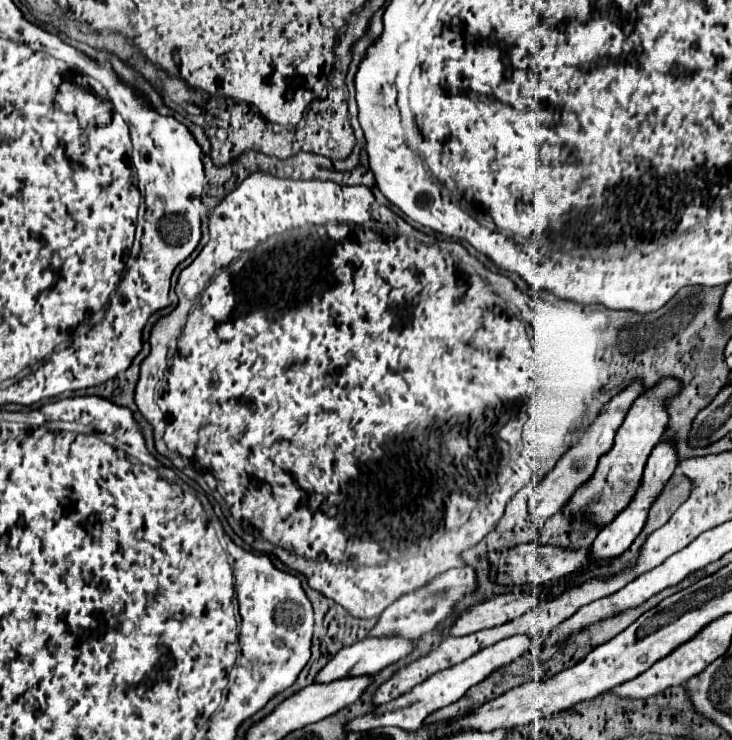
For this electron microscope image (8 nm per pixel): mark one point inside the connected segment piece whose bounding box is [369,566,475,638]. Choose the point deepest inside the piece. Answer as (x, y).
(418, 612)

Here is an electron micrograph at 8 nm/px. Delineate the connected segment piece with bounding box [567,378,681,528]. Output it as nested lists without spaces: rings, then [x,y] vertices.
[[[665,378],[653,390],[641,394],[633,402],[631,410],[625,416],[625,422],[617,430],[613,448],[607,454],[601,456],[593,478],[585,486],[581,486],[577,490],[577,494],[571,498],[567,510],[571,510],[573,516],[583,516],[587,522],[593,522],[595,526],[603,528],[603,526],[611,524],[621,510],[627,508],[627,504],[633,500],[635,490],[637,490],[637,486],[641,482],[645,462],[647,462],[651,450],[659,444],[661,434],[667,428],[669,416],[667,416],[665,402],[667,402],[667,398],[675,396],[679,390],[681,390],[679,380]]]

